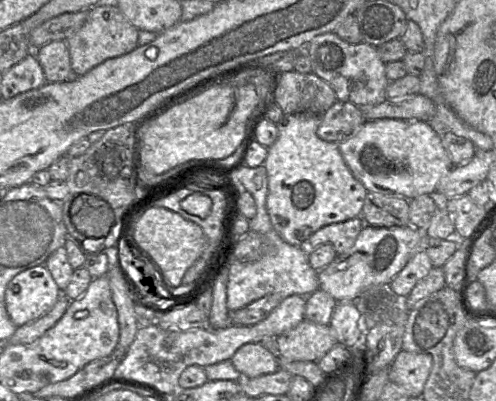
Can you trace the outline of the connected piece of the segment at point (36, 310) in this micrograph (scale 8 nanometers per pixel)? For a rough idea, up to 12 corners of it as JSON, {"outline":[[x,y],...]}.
{"outline":[[45,264],[5,290],[16,327],[48,313],[62,292]]}

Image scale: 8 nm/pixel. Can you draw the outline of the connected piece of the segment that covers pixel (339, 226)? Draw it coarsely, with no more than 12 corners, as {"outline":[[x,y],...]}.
{"outline":[[357,217],[326,225],[305,248],[332,244],[337,255],[352,247],[362,228]]}

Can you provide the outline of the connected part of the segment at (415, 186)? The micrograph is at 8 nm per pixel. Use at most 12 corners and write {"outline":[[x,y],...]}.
{"outline":[[366,120],[338,148],[367,191],[435,193],[455,166],[421,120]]}

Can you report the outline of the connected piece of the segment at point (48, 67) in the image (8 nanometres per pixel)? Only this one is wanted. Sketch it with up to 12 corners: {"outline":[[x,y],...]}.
{"outline":[[66,41],[33,50],[47,82],[72,70]]}

